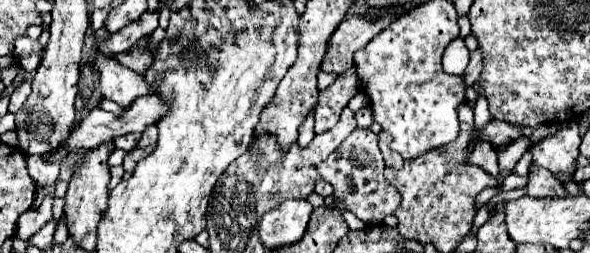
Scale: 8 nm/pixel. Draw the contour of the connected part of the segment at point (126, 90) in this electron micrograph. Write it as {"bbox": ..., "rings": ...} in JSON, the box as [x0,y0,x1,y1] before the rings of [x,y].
{"bbox":[92,54,154,110],"rings":[[[102,54],[92,58],[94,68],[100,74],[100,92],[104,98],[116,102],[122,110],[130,108],[130,104],[144,94],[154,94],[154,88],[148,88],[144,76],[132,72],[112,58],[102,58]]]}

